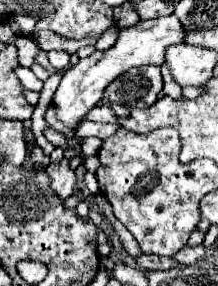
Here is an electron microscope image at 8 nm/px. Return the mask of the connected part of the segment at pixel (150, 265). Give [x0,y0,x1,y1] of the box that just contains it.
[133,254,181,270]

